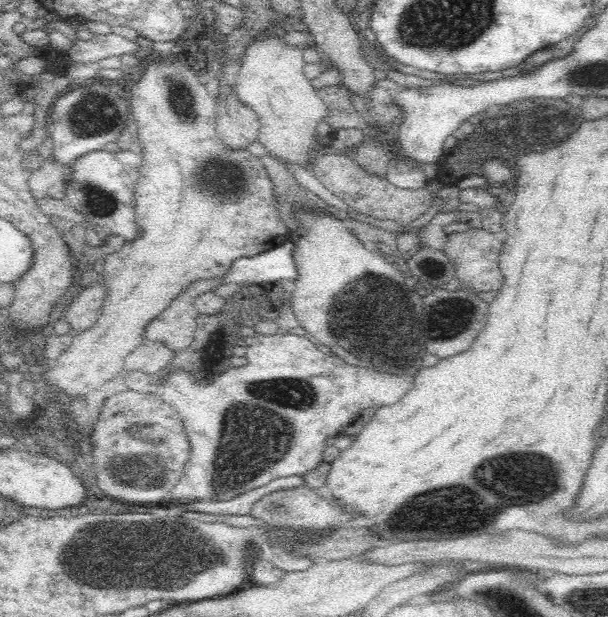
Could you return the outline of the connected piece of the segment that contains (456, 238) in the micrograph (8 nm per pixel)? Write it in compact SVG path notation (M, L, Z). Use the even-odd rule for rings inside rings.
M474 228L465 232L450 233L446 236L446 248L444 253L450 258L450 262L456 267L457 280L467 290L475 292L498 291L503 285L505 278L500 271L498 260L502 246L505 242L503 235L485 231L482 228Z

